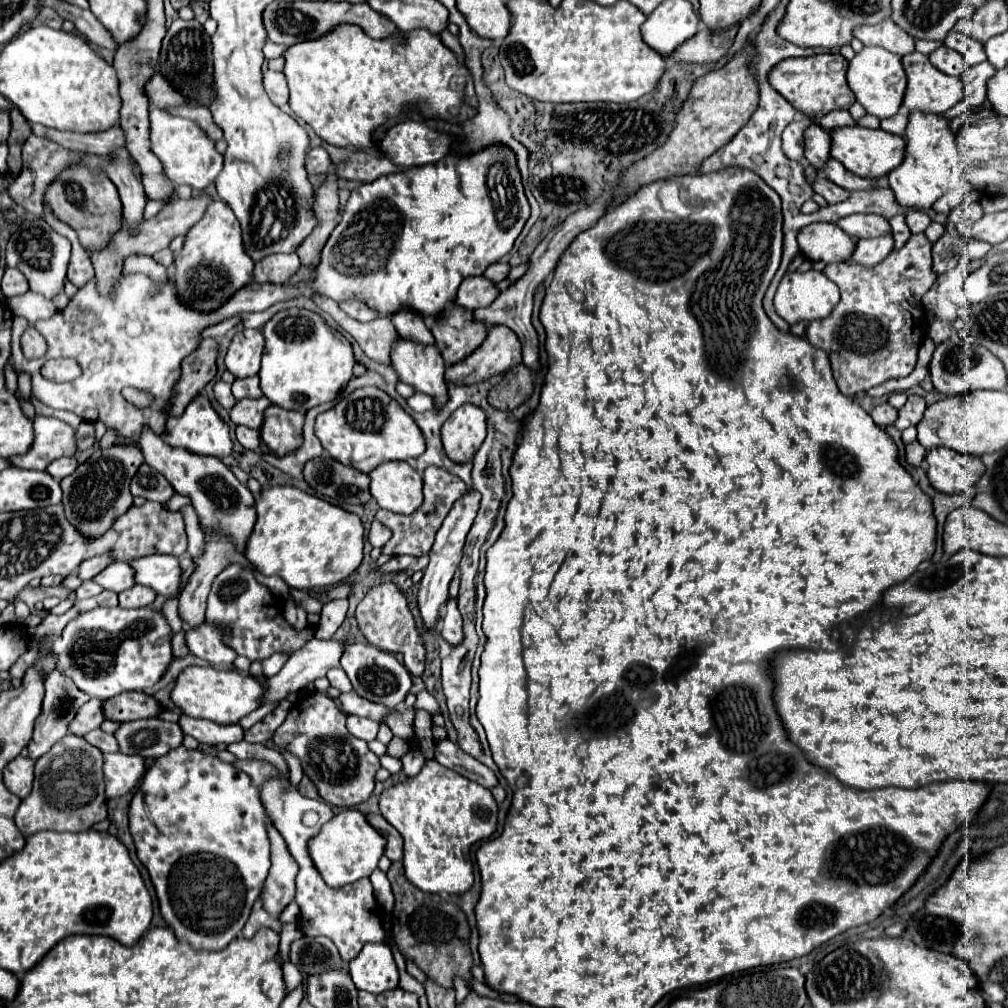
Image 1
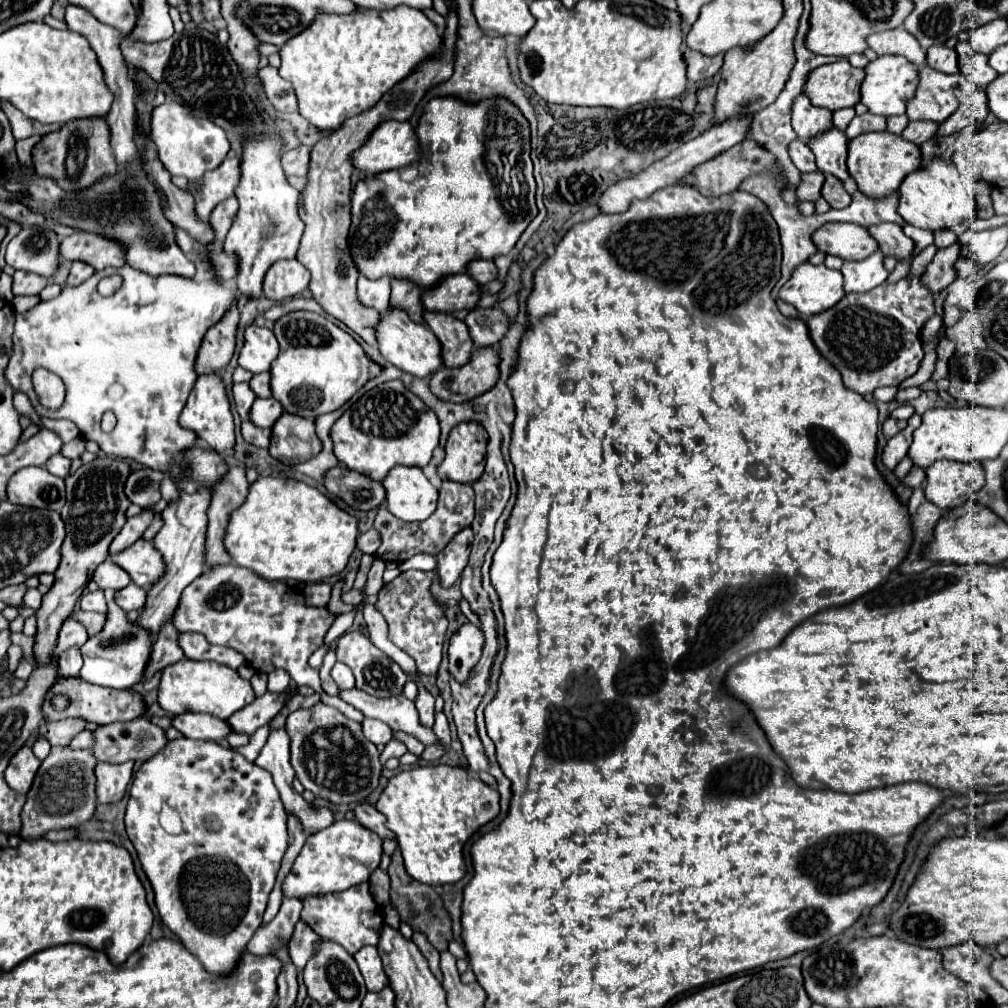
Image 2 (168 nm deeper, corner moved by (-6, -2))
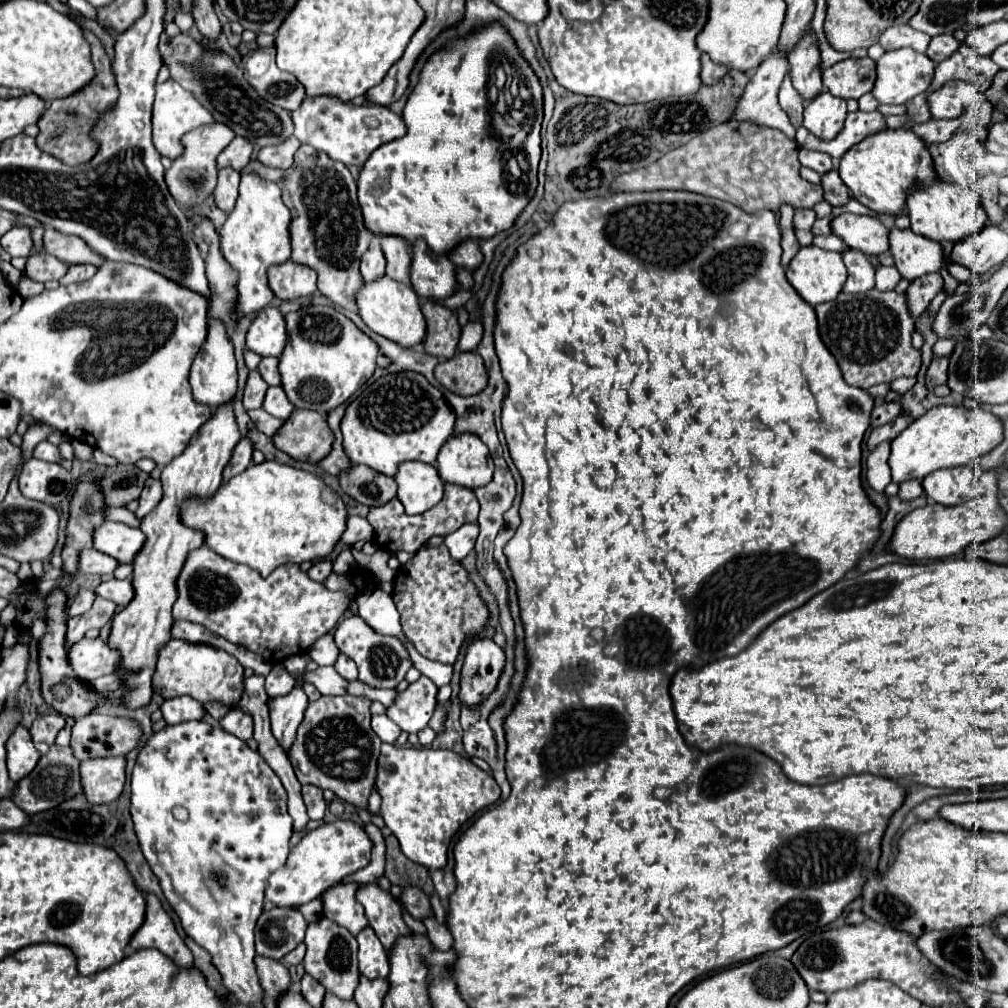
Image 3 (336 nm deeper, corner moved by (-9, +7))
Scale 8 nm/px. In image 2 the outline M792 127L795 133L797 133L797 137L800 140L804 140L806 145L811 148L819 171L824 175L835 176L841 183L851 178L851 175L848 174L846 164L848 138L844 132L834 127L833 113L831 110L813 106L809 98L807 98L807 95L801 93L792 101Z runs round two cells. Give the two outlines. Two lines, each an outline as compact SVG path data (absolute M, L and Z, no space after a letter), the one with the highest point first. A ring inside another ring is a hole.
M804 93L792 101L792 127L797 137L806 143L833 129L833 113L813 106Z
M836 127L821 134L820 137L812 138L806 143L816 159L819 171L824 175L833 175L835 178L845 182L851 175L847 168L847 135Z

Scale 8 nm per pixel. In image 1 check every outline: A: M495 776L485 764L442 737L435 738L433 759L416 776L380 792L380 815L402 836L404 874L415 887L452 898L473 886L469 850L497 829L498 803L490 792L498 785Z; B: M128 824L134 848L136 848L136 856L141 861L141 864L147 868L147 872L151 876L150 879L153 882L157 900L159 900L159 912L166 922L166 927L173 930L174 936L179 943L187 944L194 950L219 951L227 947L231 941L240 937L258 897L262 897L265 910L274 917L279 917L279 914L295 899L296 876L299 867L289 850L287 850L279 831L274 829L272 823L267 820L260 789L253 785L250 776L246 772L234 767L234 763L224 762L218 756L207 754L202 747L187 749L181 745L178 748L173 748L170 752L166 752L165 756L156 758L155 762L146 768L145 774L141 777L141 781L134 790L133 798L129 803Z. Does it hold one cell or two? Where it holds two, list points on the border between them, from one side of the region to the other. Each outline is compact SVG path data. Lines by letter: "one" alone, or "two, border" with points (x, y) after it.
A: two, border (433, 759), (461, 774), (489, 789)
B: two, border (267, 820), (270, 867), (262, 885), (261, 895)

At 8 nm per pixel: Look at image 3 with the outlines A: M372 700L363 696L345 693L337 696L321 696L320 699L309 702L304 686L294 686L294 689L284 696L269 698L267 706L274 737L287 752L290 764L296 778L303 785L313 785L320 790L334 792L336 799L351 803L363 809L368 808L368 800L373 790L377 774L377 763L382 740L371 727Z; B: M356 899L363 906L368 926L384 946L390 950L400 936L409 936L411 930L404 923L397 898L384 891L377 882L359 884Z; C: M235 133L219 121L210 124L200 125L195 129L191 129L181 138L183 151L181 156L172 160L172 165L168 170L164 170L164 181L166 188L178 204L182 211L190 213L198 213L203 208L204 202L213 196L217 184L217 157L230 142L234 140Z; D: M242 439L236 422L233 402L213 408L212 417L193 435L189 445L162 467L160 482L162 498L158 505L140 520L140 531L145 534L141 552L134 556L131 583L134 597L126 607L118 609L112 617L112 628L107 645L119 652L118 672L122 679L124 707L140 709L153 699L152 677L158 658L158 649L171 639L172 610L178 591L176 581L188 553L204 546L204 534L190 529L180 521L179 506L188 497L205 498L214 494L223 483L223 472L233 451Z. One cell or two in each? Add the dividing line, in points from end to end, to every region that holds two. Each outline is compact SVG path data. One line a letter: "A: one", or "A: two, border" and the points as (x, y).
A: two, border (309, 702), (303, 712), (303, 719), (297, 727), (294, 740), (289, 745), (287, 752)
B: one
C: one
D: one

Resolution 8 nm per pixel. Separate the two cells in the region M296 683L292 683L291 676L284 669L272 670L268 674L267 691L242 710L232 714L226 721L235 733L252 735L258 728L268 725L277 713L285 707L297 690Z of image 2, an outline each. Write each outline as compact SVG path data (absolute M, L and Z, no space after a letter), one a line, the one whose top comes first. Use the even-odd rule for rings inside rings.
M284 669L272 670L268 674L268 686L267 691L271 693L282 693L285 690L290 689L292 683L291 676Z
M291 683L290 689L282 693L265 691L263 696L255 697L253 702L232 714L226 721L228 726L231 726L235 733L252 735L258 728L268 725L277 716L277 713L291 699L292 691L296 691L297 687L296 683Z

